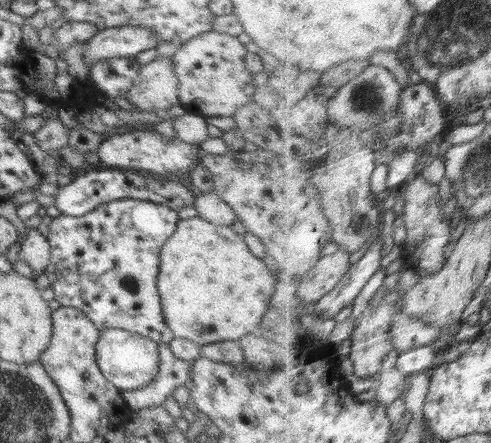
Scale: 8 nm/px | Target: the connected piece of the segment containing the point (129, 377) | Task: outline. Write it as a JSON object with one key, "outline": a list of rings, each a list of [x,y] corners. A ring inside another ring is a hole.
{"outline":[[[120,328],[100,331],[99,339],[95,344],[95,357],[100,372],[108,379],[108,382],[121,391],[144,389],[158,374],[160,357],[157,344],[145,336]]]}

